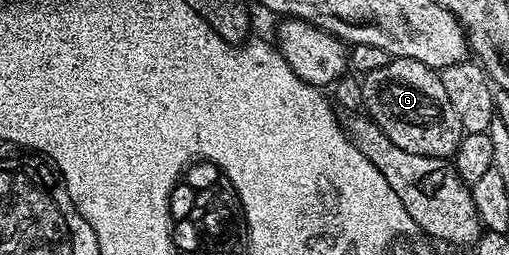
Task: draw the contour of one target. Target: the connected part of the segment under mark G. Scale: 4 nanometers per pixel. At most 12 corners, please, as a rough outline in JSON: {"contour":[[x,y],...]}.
{"contour":[[391,58],[364,111],[408,153],[449,160],[463,137],[442,76]]}

